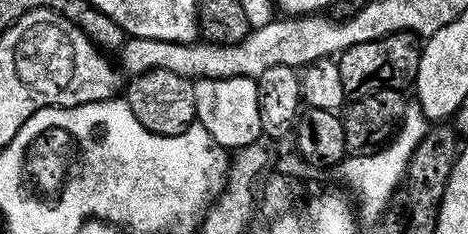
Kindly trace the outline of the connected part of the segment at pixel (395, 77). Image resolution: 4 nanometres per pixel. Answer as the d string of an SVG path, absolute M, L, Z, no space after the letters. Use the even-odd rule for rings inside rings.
M398 32L395 36L386 36L380 40L374 40L368 44L362 44L356 48L350 48L342 53L338 61L339 73L343 75L343 86L348 93L362 98L371 96L374 92L386 92L388 90L407 90L407 87L419 76L423 68L423 52L419 49L420 37L414 32Z

